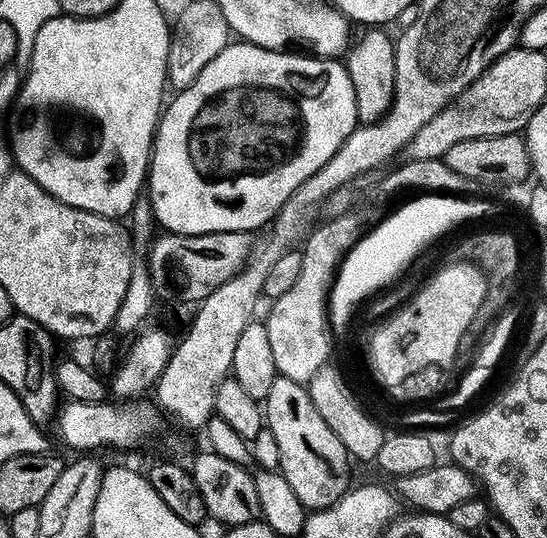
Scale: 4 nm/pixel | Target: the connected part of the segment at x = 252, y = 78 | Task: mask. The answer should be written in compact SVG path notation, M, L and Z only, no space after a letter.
M243 41L229 42L228 47L222 49L222 53L218 53L218 57L214 57L214 61L210 61L210 65L206 65L206 69L202 69L202 73L198 73L194 85L190 85L184 91L175 92L171 99L163 108L156 129L156 137L152 144L152 158L146 180L146 196L152 202L155 222L165 232L178 235L201 235L215 231L256 233L259 232L259 227L267 228L282 209L284 202L298 189L298 185L302 185L304 181L314 177L314 173L318 173L318 169L322 169L322 165L326 165L326 161L330 161L330 157L334 157L334 153L338 153L338 149L344 144L346 137L350 137L350 133L358 126L354 81L350 81L348 68L339 58L313 57L311 54L297 53L292 49L271 51Z

